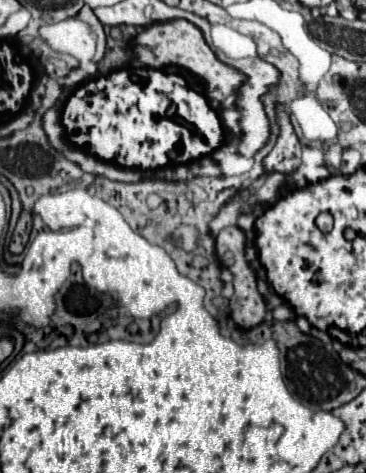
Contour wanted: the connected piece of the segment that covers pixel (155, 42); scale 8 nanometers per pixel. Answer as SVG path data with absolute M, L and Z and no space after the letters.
M174 20L174 22L166 22L166 24L152 24L148 28L144 28L142 34L138 34L138 38L134 40L134 52L138 54L138 60L150 68L164 68L164 66L180 66L186 68L188 72L196 74L198 78L202 78L206 82L206 96L216 102L222 102L224 98L238 94L240 86L246 84L246 74L242 74L240 70L220 62L216 58L216 54L210 50L210 46L204 40L204 34L200 32L200 28L196 28L192 22L188 20Z

